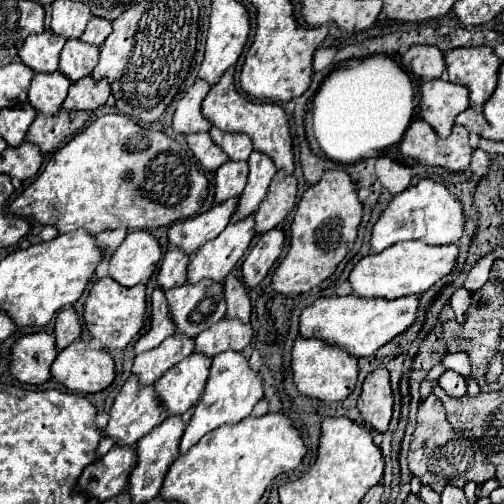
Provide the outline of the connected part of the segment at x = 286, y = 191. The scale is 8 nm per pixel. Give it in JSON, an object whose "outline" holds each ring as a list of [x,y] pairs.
{"outline":[[[275,174],[269,186],[269,194],[259,206],[259,210],[253,214],[255,216],[255,234],[261,236],[267,230],[275,228],[295,206],[295,196],[297,196],[297,180],[295,176],[285,176],[285,174]]]}

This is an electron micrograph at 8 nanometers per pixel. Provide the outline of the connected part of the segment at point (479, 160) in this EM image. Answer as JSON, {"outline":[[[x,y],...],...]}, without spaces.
{"outline":[[[475,150],[473,156],[471,156],[471,170],[477,174],[477,176],[485,176],[489,172],[489,164],[491,164],[491,158],[489,154],[485,154],[483,150]]]}

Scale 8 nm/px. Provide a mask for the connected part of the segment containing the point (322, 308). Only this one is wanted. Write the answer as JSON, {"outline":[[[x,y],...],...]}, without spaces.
{"outline":[[[329,296],[317,298],[315,304],[307,306],[299,316],[299,336],[319,338],[329,346],[337,346],[347,354],[361,358],[377,352],[393,336],[407,330],[417,312],[419,296],[405,296],[395,300],[385,298],[361,298],[361,296]]]}

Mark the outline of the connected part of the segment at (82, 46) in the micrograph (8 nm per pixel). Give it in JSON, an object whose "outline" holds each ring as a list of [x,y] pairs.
{"outline":[[[79,38],[67,40],[67,44],[61,50],[61,60],[59,60],[59,70],[69,76],[73,82],[89,76],[99,60],[99,48],[93,44],[87,44]]]}

